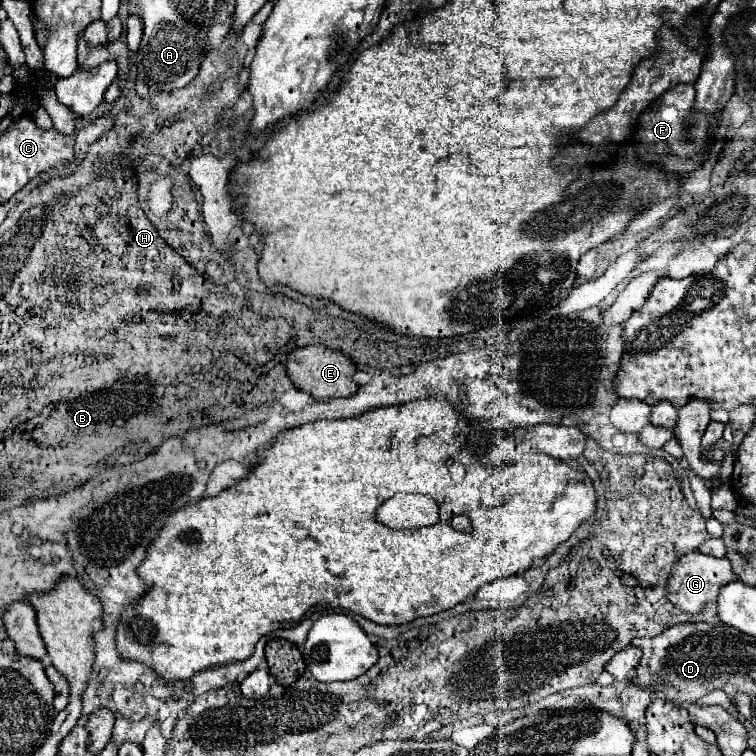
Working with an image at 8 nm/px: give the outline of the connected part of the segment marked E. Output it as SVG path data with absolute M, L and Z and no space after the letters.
M304 346L294 350L288 356L286 362L286 372L288 378L292 380L292 384L308 394L312 394L316 400L330 400L330 398L344 398L344 396L352 396L358 386L352 380L352 374L356 372L354 364L350 362L350 358L346 358L342 352L336 350L328 350L324 346Z

